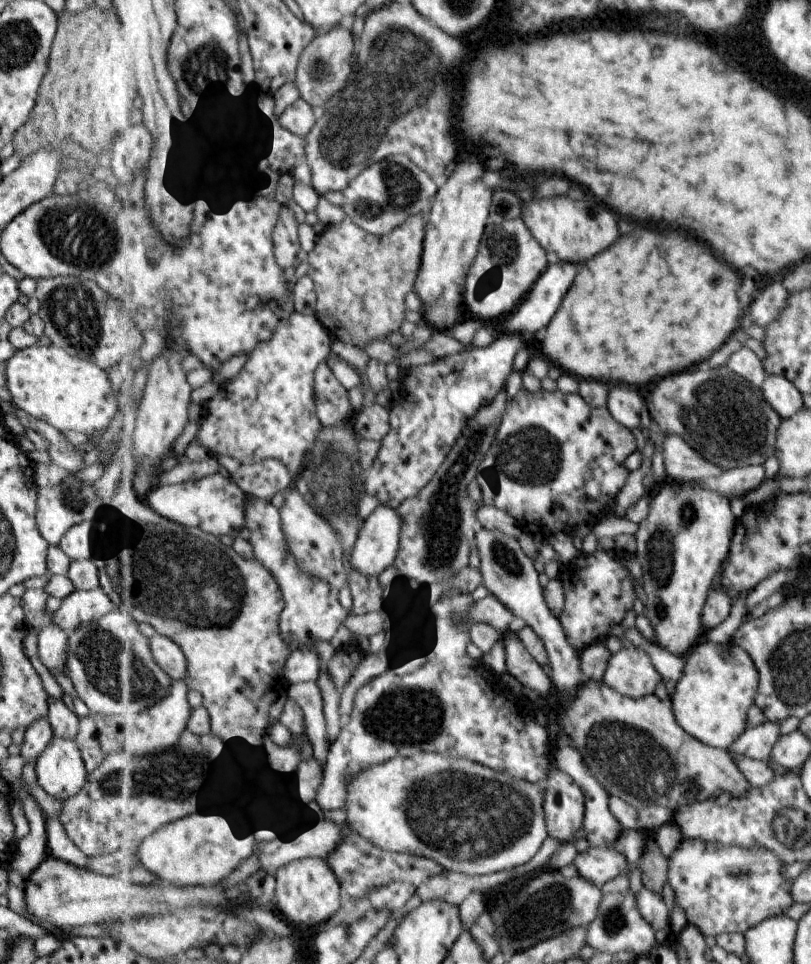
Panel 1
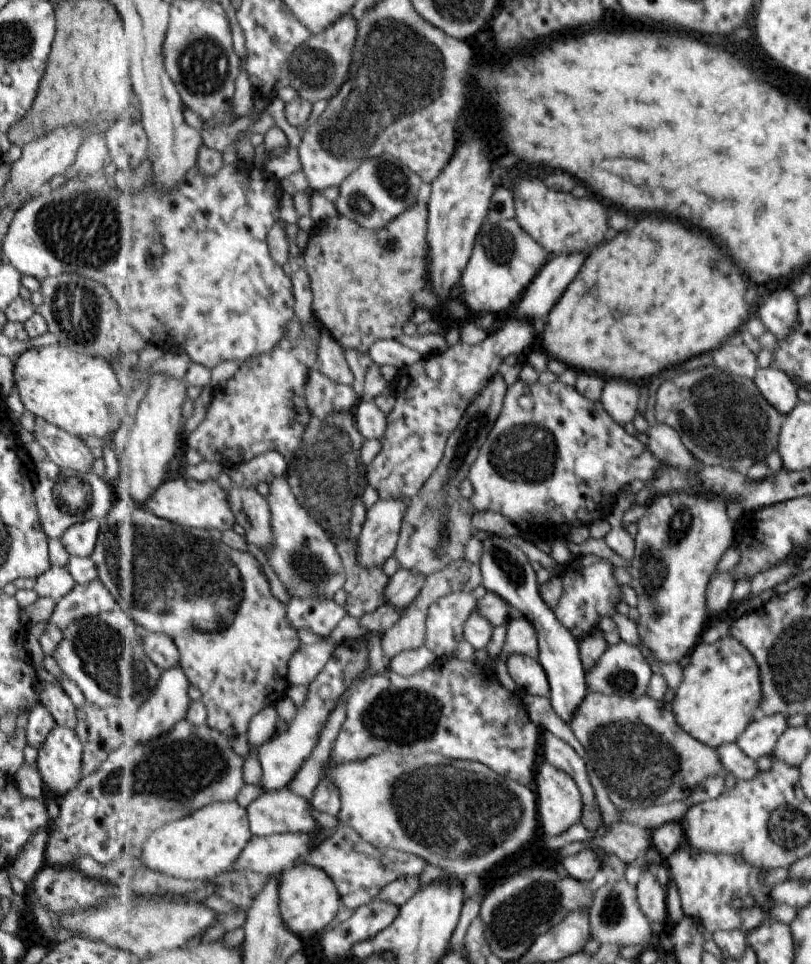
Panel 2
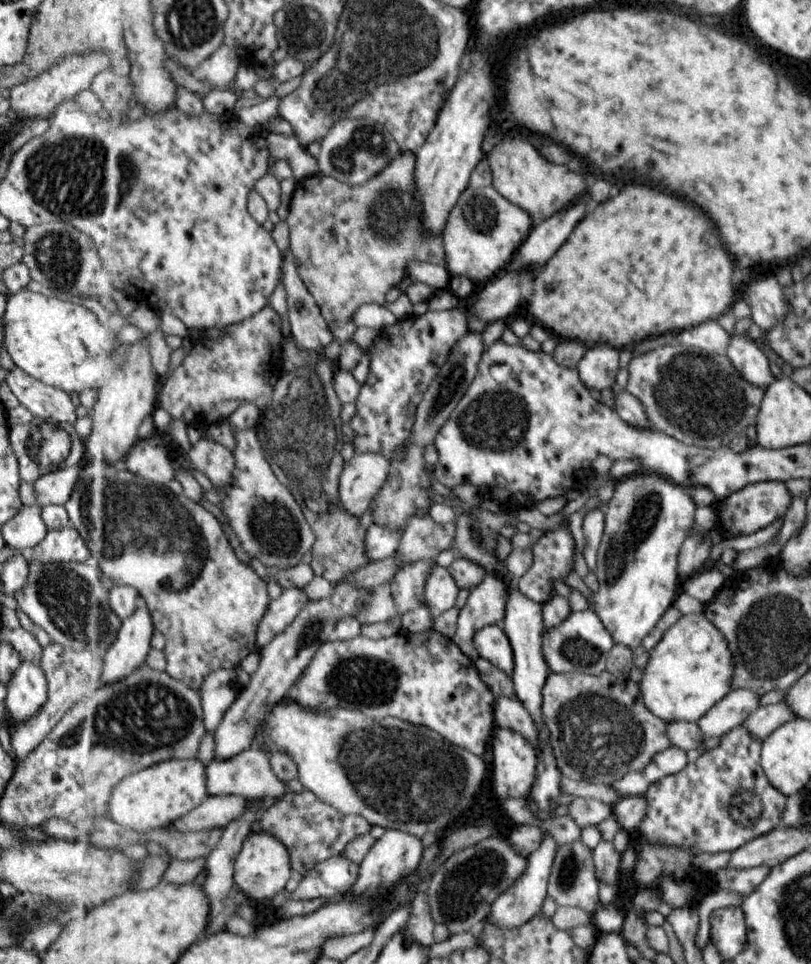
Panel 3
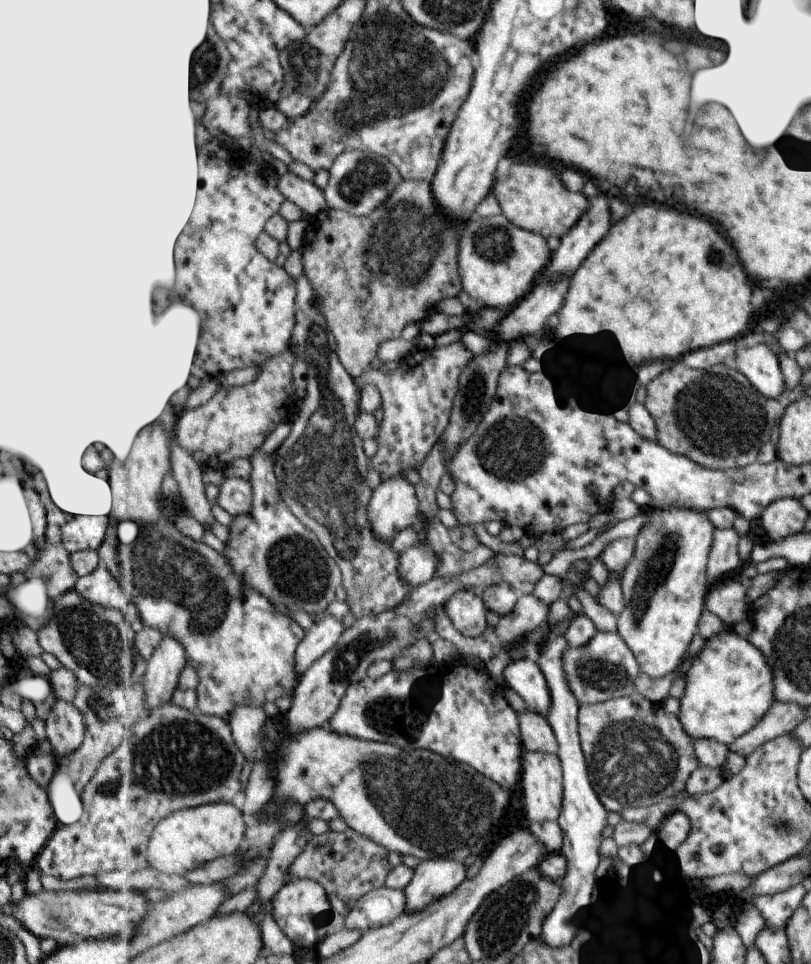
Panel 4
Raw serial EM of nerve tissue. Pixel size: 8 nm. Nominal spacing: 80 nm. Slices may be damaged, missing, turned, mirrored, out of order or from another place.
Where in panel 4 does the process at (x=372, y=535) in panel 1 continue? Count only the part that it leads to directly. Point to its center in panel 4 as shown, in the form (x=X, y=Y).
(x=394, y=506)

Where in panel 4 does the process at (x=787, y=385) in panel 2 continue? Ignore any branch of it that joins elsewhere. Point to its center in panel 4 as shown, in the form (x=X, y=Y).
(x=761, y=367)

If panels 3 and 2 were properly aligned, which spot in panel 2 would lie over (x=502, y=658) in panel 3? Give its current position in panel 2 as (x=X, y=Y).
(x=536, y=687)

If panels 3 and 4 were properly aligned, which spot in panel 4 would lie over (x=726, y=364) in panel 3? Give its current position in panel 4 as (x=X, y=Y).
(x=747, y=384)

